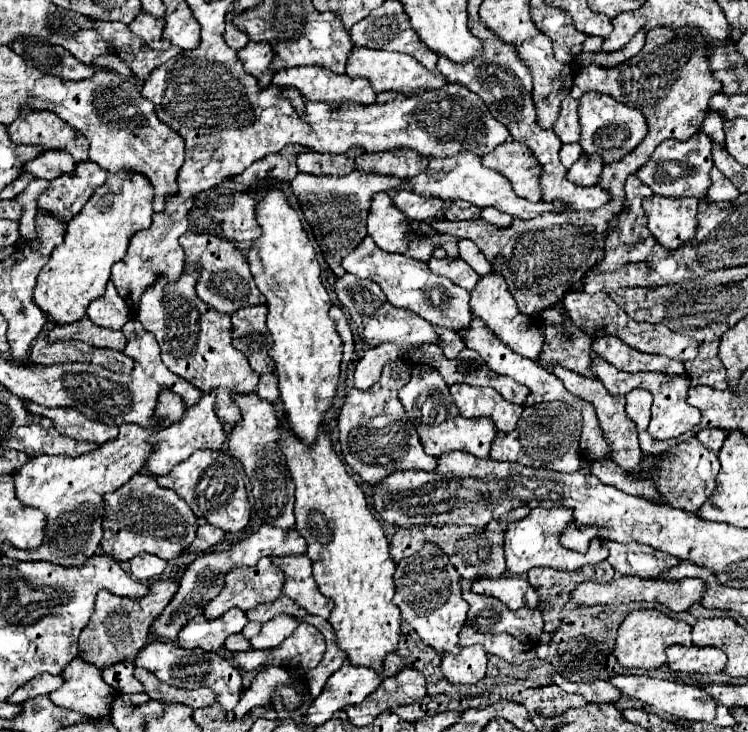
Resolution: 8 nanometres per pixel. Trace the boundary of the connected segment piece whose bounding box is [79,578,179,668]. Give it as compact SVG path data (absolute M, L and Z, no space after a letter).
M173 578L157 580L149 586L147 596L143 598L127 598L111 594L109 590L101 590L97 594L95 610L87 626L81 630L79 636L79 656L83 660L89 660L103 668L109 660L133 660L135 654L147 644L149 626L163 612L163 608L169 604L169 600L175 596L179 588L179 582Z

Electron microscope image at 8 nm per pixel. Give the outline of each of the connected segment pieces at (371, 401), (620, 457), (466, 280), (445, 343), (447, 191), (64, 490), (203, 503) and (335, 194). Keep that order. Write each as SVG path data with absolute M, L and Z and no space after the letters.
M403 360L389 362L381 380L369 390L351 390L339 414L339 442L347 464L357 472L369 486L379 484L385 476L399 470L425 470L433 472L437 458L427 456L419 442L415 426L409 422L401 400L397 398L399 388L409 382L411 366Z
M553 364L553 374L559 378L559 380L563 380L563 384L565 384L565 388L573 394L573 396L579 396L579 398L583 398L583 400L587 400L587 402L591 402L593 406L595 406L595 412L597 412L597 418L599 418L599 424L601 424L601 428L603 428L603 434L609 438L609 442L611 442L611 450L613 450L613 454L611 454L611 458L613 458L613 462L617 462L623 470L635 470L635 468L639 468L641 464L643 464L643 460L645 460L645 452L641 450L641 446L639 446L639 440L637 440L637 424L627 416L627 412L625 412L625 396L623 394L609 394L607 390L605 390L605 386L597 380L597 378L587 378L587 376L579 376L579 374L575 374L575 372L571 372L571 370L567 370L567 368L563 368L561 364Z
M443 258L443 260L429 260L429 268L433 274L439 274L439 276L445 276L449 280L453 280L455 284L459 284L461 288L465 290L473 290L479 282L479 274L461 258L455 258L455 260L449 260L449 258Z
M435 326L435 332L437 332L439 340L441 340L439 346L443 348L445 356L449 356L449 358L457 358L457 354L465 348L465 340L461 338L461 334L457 334L455 330L437 328L437 326Z
M463 152L463 154L457 154L453 158L433 158L431 156L427 172L421 172L419 176L415 176L407 186L413 192L417 192L419 196L437 196L437 198L445 200L447 204L451 204L455 200L465 200L465 202L471 202L479 208L493 206L501 212L507 212L507 214L519 216L519 218L535 218L543 212L561 210L561 204L557 204L557 202L537 202L535 204L535 202L529 202L525 198L519 198L513 192L513 188L509 188L509 182L505 180L505 176L485 168L481 164L481 158L477 154L471 154L471 152Z
M163 388L159 394L159 402L155 408L157 426L137 426L137 424L121 424L117 440L101 444L97 450L87 452L77 458L67 456L35 456L29 458L15 474L15 490L17 498L31 508L37 508L45 514L45 538L43 544L35 550L21 550L11 544L1 544L1 552L7 558L15 560L45 560L61 566L81 566L93 554L97 554L101 536L103 536L103 520L105 520L105 504L103 494L121 488L133 474L137 474L149 454L153 452L151 436L159 434L171 424L177 424L185 414L185 402L175 392Z
M197 450L189 460L175 466L167 476L157 476L157 484L175 490L193 510L197 518L221 528L223 532L239 532L247 526L251 504L247 500L245 476L233 456L223 450Z
M357 170L347 176L313 176L313 174L297 174L291 180L291 188L299 198L299 204L305 212L307 222L313 228L313 234L321 246L325 262L331 266L337 278L347 272L341 266L341 260L355 250L361 240L367 236L367 216L371 198L375 192L385 192L401 186L403 180L385 180L385 176L361 176Z

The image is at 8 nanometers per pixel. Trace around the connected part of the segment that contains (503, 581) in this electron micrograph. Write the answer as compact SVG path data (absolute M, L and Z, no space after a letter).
M505 576L499 580L481 578L473 582L471 590L475 594L485 594L485 596L493 596L501 600L509 610L517 610L521 606L527 606L527 608L539 606L535 588L523 576Z

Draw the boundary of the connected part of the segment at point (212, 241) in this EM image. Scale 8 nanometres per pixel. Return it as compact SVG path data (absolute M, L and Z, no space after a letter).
M185 232L179 238L181 248L185 250L185 266L183 272L199 272L197 280L197 296L213 306L221 314L233 314L237 308L243 308L247 304L263 304L265 298L257 290L253 276L249 272L249 264L245 256L233 246L231 240L223 240L213 234L195 234L195 232Z

